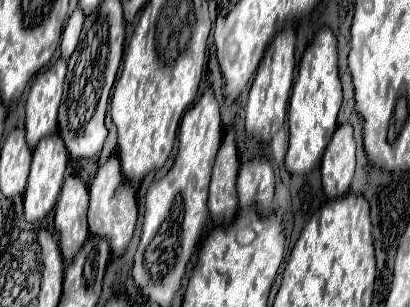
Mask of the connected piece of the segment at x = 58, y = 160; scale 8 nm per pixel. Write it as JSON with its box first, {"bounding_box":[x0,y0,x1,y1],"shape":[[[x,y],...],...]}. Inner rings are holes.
{"bounding_box":[24,133,68,223],"shape":[[[58,133],[44,137],[32,155],[32,165],[30,165],[30,175],[28,175],[28,185],[26,185],[26,195],[24,195],[24,215],[28,223],[34,223],[38,219],[44,219],[60,193],[62,181],[64,181],[64,171],[66,171],[66,163],[68,163],[68,151],[64,147],[64,141]]]}

